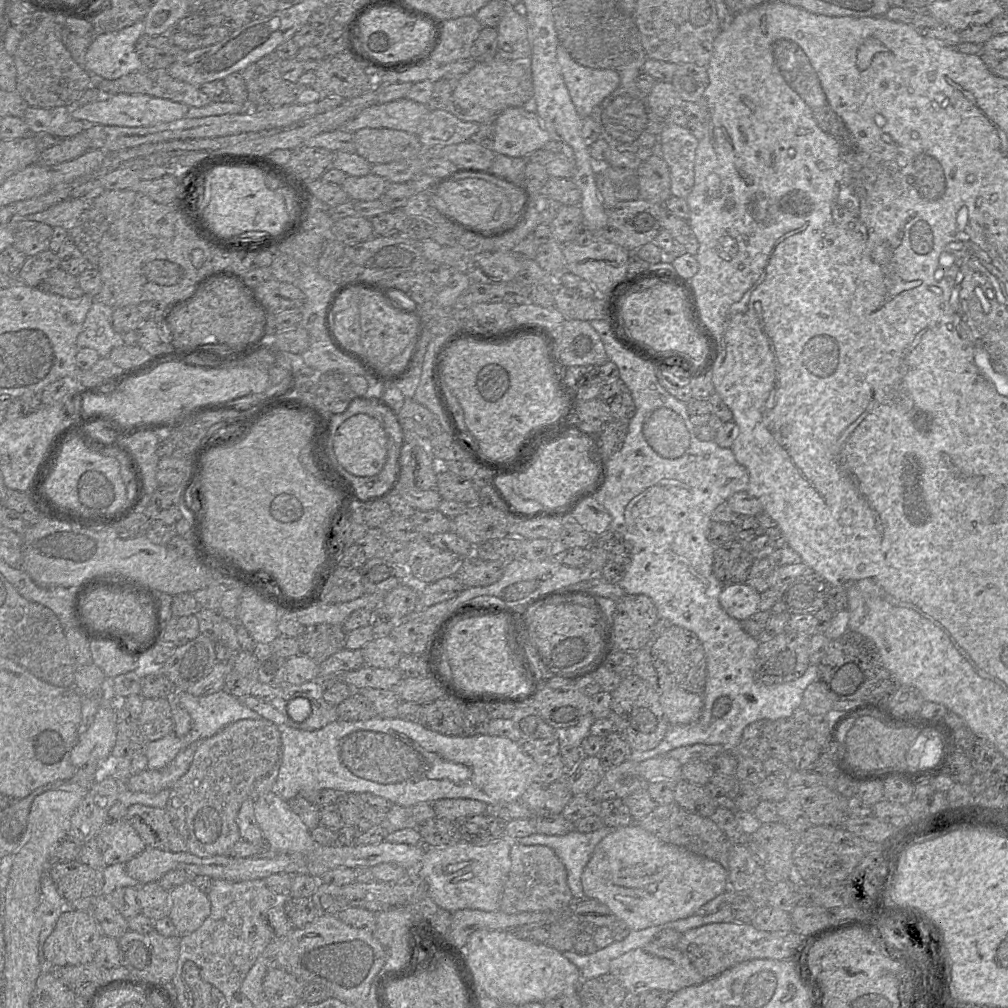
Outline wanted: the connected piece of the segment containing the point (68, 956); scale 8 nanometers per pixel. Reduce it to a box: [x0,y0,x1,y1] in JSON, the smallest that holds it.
[42,908,102,967]

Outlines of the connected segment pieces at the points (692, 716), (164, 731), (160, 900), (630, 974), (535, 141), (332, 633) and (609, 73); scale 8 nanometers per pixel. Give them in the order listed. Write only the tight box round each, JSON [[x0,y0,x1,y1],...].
[[660,687,703,725],[138,698,173,742],[137,882,169,921],[609,943,706,995],[494,106,549,158],[293,623,346,664],[557,44,620,118]]

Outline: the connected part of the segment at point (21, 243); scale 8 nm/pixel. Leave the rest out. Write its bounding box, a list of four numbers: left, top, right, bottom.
[14,220,53,257]

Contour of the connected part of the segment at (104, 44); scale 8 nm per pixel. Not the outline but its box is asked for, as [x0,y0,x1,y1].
[84,20,144,80]

